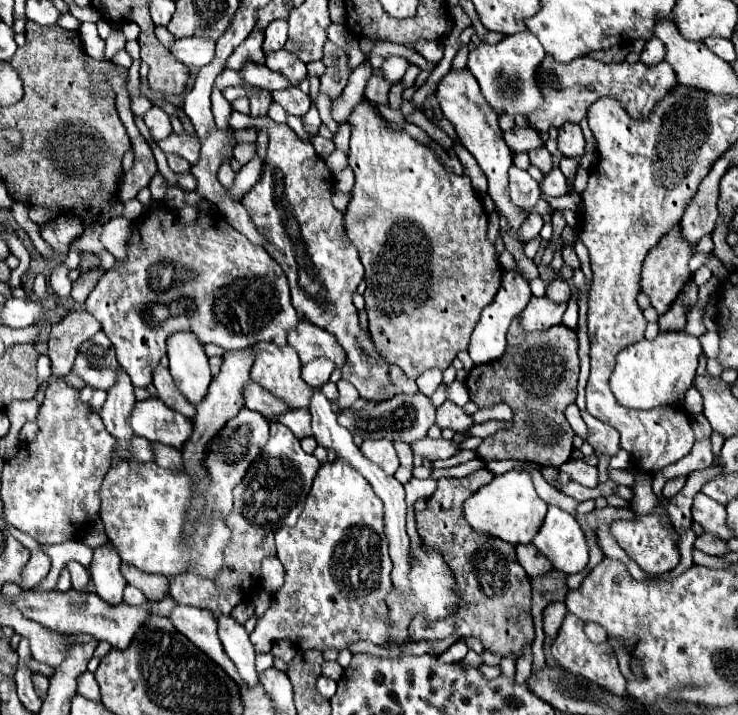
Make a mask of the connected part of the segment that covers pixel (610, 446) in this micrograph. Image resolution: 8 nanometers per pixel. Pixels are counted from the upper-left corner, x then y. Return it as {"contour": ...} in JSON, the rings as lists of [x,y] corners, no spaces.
{"contour":[[[583,417],[583,421],[587,423],[586,441],[594,450],[601,455],[607,455],[607,457],[617,455],[617,451],[619,451],[619,433],[611,425],[607,425],[607,423],[603,423],[595,417]]]}

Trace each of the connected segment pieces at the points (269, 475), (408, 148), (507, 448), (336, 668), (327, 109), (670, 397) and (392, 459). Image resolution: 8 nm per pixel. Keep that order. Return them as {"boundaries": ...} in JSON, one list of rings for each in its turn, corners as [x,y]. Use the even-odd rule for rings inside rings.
{"boundaries":[[[[275,423],[269,429],[269,435],[271,437],[267,445],[249,465],[241,483],[233,489],[233,511],[227,517],[223,517],[227,527],[231,529],[231,539],[223,551],[223,569],[213,579],[217,587],[213,607],[215,617],[219,617],[221,613],[229,615],[231,609],[243,601],[249,587],[259,581],[261,559],[265,555],[275,555],[275,531],[283,527],[285,517],[291,517],[291,523],[297,523],[297,517],[303,511],[303,501],[307,497],[305,491],[311,489],[311,481],[317,469],[321,467],[321,463],[313,455],[307,455],[301,449],[299,439],[293,435],[289,427]]],[[[361,101],[359,105],[355,105],[351,109],[351,115],[347,117],[347,123],[351,125],[351,149],[349,149],[347,157],[349,157],[349,167],[355,173],[355,185],[353,185],[353,191],[351,191],[351,201],[349,201],[347,211],[345,211],[345,225],[343,227],[345,227],[345,237],[349,239],[351,245],[355,245],[355,249],[359,253],[359,259],[365,267],[367,289],[365,289],[363,297],[365,297],[365,311],[369,315],[369,333],[371,333],[373,345],[387,363],[401,367],[403,373],[411,379],[417,379],[423,371],[427,371],[431,367],[437,367],[437,369],[443,371],[451,365],[451,361],[455,359],[455,355],[459,351],[467,349],[471,331],[473,331],[483,307],[489,305],[493,301],[495,293],[499,291],[499,281],[501,281],[503,269],[497,261],[497,253],[495,253],[493,243],[487,241],[487,215],[485,215],[483,205],[481,205],[477,193],[473,191],[471,181],[469,181],[467,175],[455,175],[451,169],[447,169],[437,159],[433,149],[429,149],[427,145],[415,141],[405,131],[393,131],[389,127],[389,123],[379,115],[377,107],[371,105],[369,101]],[[435,265],[439,265],[439,267],[443,265],[439,275],[433,273]]],[[[519,319],[507,331],[507,349],[503,357],[497,361],[477,365],[467,375],[469,399],[479,407],[487,409],[497,403],[507,403],[513,409],[513,421],[509,429],[493,433],[489,439],[483,439],[475,449],[483,461],[501,461],[501,459],[517,459],[517,461],[533,461],[539,465],[559,467],[571,459],[573,453],[573,429],[565,419],[565,407],[575,403],[577,397],[577,375],[579,375],[579,355],[577,355],[577,333],[565,325],[555,325],[547,331],[531,331],[523,333]]],[[[325,661],[321,675],[325,675],[327,679],[333,679],[333,681],[339,681],[339,677],[343,675],[343,667],[337,661]]],[[[319,93],[319,97],[317,97],[317,111],[321,115],[321,121],[331,129],[331,133],[335,133],[339,125],[331,119],[331,99],[325,93]]],[[[685,331],[659,333],[653,341],[637,341],[615,357],[615,369],[609,377],[615,399],[627,409],[655,409],[661,405],[681,405],[685,391],[693,385],[697,357],[703,353],[697,337]]],[[[387,439],[381,441],[363,441],[361,445],[361,453],[365,453],[365,457],[373,463],[377,463],[387,475],[393,475],[399,467],[399,459],[397,453],[393,449],[393,443]]]]}

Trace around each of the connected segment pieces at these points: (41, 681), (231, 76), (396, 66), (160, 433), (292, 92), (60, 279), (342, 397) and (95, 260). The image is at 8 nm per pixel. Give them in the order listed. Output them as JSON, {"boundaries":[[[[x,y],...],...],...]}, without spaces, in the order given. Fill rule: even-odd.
{"boundaries":[[[[33,673],[31,675],[31,681],[33,681],[33,687],[35,687],[35,693],[39,693],[41,699],[45,699],[45,693],[49,689],[49,679],[45,675],[39,675],[39,673]]],[[[225,69],[223,73],[219,73],[219,77],[215,79],[215,87],[225,89],[227,85],[243,85],[243,81],[239,81],[239,73],[237,71]]],[[[389,57],[389,59],[385,59],[381,71],[383,71],[383,77],[389,83],[397,83],[397,81],[403,79],[407,67],[409,67],[409,61],[407,59],[403,59],[403,57]]],[[[151,397],[135,405],[131,427],[137,437],[145,437],[181,451],[183,443],[191,437],[193,421],[169,409],[161,399]]],[[[287,87],[287,89],[275,91],[271,95],[273,95],[275,103],[279,103],[287,113],[291,113],[295,117],[303,117],[311,107],[309,95],[305,95],[299,87]]],[[[57,263],[57,265],[51,269],[51,275],[49,275],[51,293],[57,295],[59,299],[69,297],[69,291],[71,291],[71,281],[67,279],[67,273],[69,273],[69,269],[67,269],[65,265]]],[[[341,379],[337,384],[339,389],[339,407],[347,409],[351,403],[355,403],[359,398],[358,391],[348,381]]],[[[81,251],[81,253],[79,253],[79,257],[81,257],[81,263],[79,263],[79,271],[81,271],[81,273],[83,273],[83,271],[89,271],[89,269],[99,267],[99,257],[97,257],[95,253]]]]}

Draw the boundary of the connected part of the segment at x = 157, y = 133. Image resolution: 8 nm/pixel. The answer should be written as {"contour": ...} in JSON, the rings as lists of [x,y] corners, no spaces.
{"contour":[[[155,105],[147,111],[145,123],[147,123],[147,127],[149,127],[149,131],[151,131],[151,135],[153,135],[155,141],[161,141],[163,137],[169,137],[169,135],[173,133],[169,115],[167,115],[163,109],[155,107]]]}

